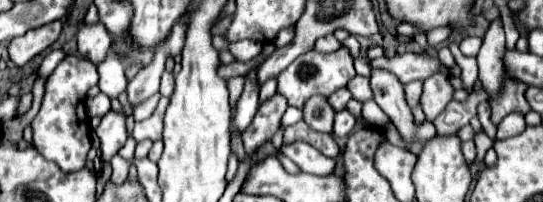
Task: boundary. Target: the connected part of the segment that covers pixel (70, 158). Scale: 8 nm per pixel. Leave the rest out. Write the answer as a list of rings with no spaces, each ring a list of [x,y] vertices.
[[[66,55],[62,63],[54,69],[54,73],[46,81],[46,91],[42,99],[42,107],[32,121],[34,141],[32,145],[48,159],[62,167],[62,171],[78,171],[86,165],[86,157],[90,151],[90,119],[86,115],[86,95],[88,89],[98,83],[96,67],[76,55]]]

